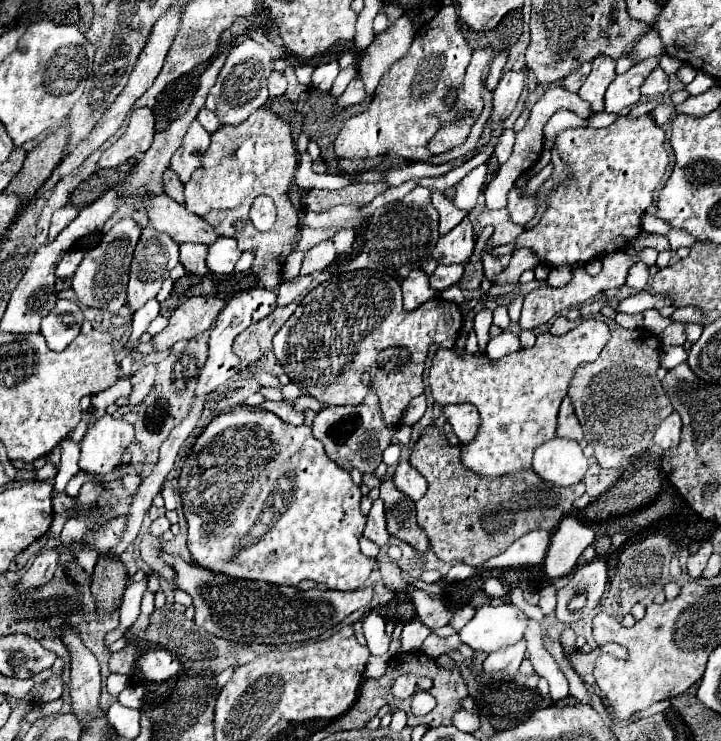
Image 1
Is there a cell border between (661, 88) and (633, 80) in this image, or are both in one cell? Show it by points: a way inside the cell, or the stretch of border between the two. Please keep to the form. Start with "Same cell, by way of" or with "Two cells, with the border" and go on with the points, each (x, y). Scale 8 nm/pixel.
Two cells, with the border (642, 95), (641, 86), (643, 86), (643, 84), (645, 83), (647, 76), (649, 76), (649, 74), (653, 70), (655, 70), (655, 68), (659, 67)

